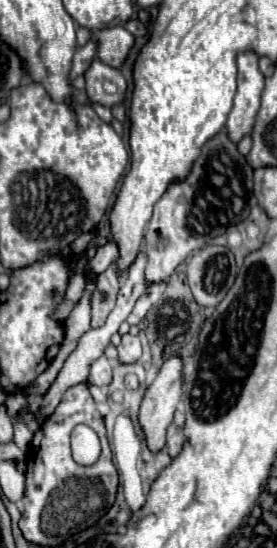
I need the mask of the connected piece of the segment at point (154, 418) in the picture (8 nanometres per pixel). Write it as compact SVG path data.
M168 358L140 404L138 422L146 436L146 446L150 448L150 452L160 452L164 448L166 428L172 424L176 404L182 398L180 370L182 360Z

